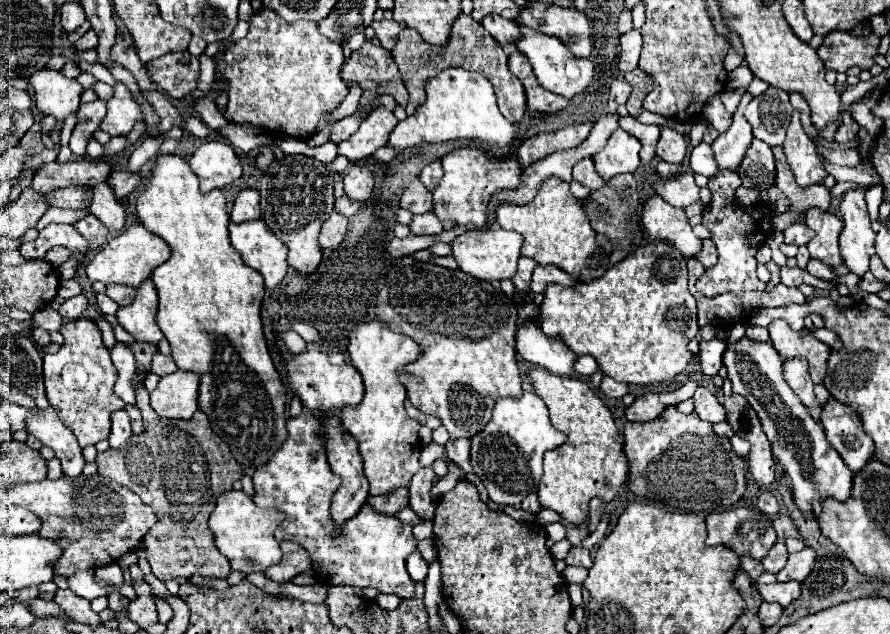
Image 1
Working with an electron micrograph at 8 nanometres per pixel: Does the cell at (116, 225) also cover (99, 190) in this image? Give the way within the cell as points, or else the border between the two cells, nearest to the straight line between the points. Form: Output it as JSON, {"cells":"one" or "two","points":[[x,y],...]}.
{"cells":"one","points":[[111,207]]}

